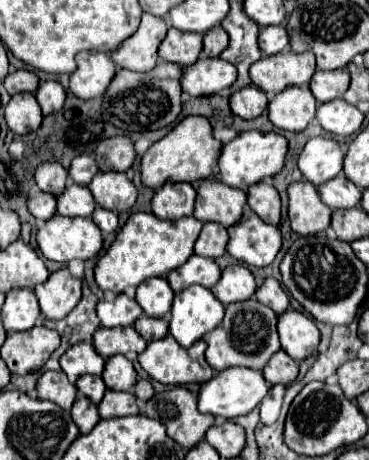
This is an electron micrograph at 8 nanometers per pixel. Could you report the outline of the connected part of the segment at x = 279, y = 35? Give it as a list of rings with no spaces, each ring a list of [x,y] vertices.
[[[286,24],[260,27],[260,51],[264,55],[274,55],[288,47],[288,33],[285,28]]]

